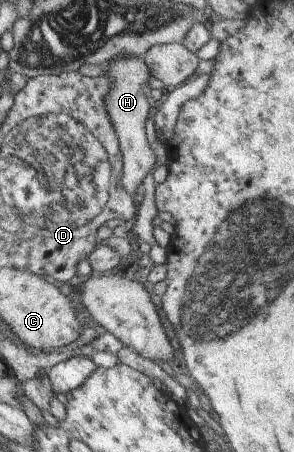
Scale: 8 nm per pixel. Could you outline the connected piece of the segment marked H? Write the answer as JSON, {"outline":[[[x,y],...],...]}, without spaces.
{"outline":[[[117,56],[110,59],[105,65],[107,69],[102,76],[109,81],[109,87],[104,95],[103,105],[115,132],[121,154],[122,168],[119,181],[125,192],[137,200],[141,180],[154,164],[154,154],[148,147],[146,132],[144,131],[146,114],[148,114],[152,103],[148,96],[149,88],[145,86],[145,81],[150,76],[142,56]]]}

